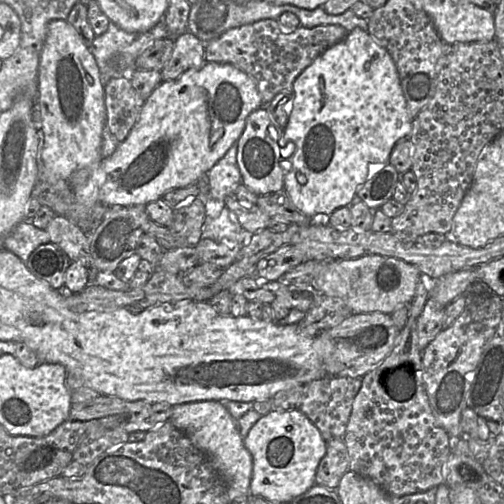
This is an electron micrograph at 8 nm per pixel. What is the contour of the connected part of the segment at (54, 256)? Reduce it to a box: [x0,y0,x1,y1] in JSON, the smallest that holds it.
[26,242,71,291]

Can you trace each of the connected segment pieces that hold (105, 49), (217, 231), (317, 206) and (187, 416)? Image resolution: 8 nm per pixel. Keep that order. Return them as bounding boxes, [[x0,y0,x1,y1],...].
[[90,22,152,83],[203,206,248,243],[279,28,412,222],[169,401,253,502]]

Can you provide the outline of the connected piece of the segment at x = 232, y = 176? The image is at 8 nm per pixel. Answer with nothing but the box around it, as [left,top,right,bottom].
[208,141,242,201]

